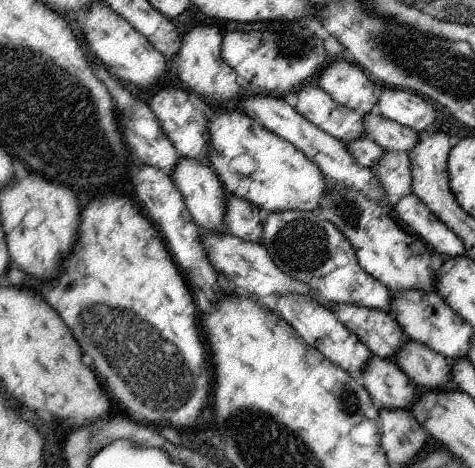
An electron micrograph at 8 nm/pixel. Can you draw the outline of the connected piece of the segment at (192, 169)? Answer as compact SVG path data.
M182 156L174 171L171 172L171 178L180 191L193 221L202 231L223 232L227 230L224 226L224 216L226 216L226 194L228 192L215 170L207 162L202 162L198 158L184 158Z

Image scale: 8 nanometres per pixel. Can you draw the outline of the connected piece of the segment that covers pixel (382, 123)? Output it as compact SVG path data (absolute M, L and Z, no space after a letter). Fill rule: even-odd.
M371 112L363 115L366 135L384 150L396 150L410 155L410 152L416 148L418 133L412 128L384 116L373 115Z

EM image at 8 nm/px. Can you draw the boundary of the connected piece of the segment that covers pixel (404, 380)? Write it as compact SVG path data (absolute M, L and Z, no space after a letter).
M372 354L359 381L371 394L376 408L409 410L418 389L394 360Z

